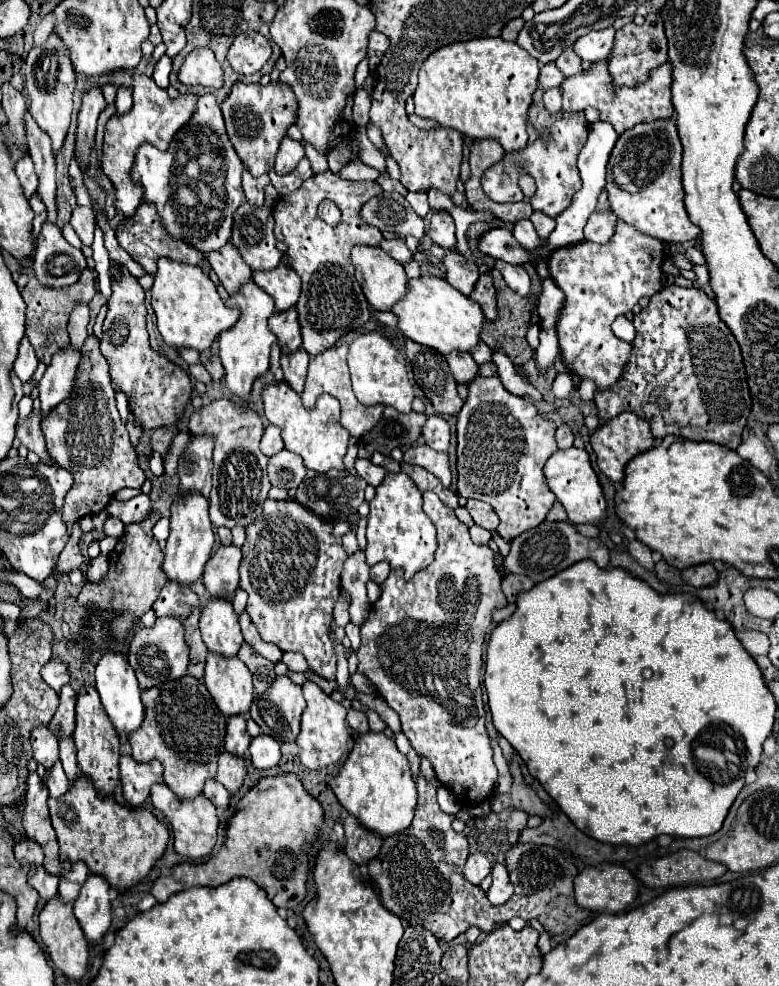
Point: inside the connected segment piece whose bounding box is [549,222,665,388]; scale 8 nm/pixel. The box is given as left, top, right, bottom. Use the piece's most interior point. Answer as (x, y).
(601, 281)

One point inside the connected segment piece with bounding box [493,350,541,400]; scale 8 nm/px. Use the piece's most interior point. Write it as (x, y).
(516, 384)

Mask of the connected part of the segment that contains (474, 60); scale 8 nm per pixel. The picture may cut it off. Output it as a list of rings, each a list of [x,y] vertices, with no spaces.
[[[475,38],[467,42],[455,42],[435,50],[419,70],[419,84],[413,94],[415,114],[421,118],[433,118],[445,128],[455,128],[463,136],[473,140],[493,138],[505,152],[523,150],[527,144],[527,110],[533,102],[533,92],[539,86],[539,62],[525,54],[515,42],[503,38]]]

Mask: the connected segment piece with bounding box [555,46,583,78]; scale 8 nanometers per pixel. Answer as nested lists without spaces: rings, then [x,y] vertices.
[[[569,46],[569,50],[563,50],[561,56],[555,60],[555,64],[567,78],[575,76],[583,70],[581,68],[581,58],[577,58],[577,54],[573,54],[573,46]]]

